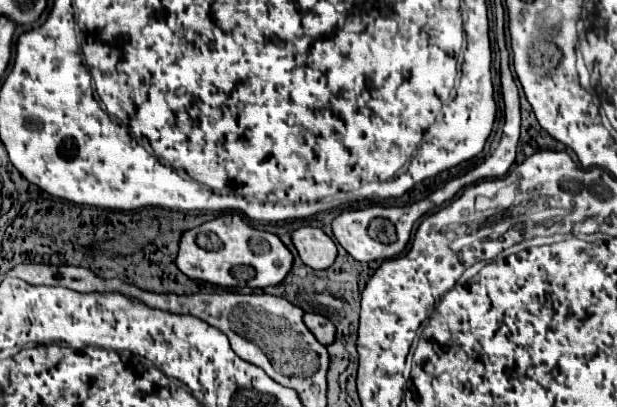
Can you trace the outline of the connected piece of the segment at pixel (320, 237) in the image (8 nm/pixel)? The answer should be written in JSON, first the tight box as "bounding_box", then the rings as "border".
{"bounding_box":[291,226,337,270],"border":[[[311,226],[297,228],[291,232],[291,240],[299,252],[299,258],[309,268],[325,270],[335,262],[337,246],[321,228],[311,228]]]}

